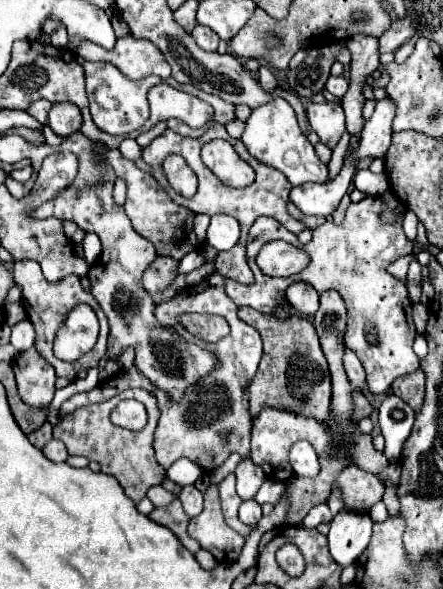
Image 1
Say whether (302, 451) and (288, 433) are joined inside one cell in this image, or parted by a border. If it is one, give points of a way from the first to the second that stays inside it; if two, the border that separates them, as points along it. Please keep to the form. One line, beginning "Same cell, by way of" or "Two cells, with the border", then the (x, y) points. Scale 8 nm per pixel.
Two cells, with the border (295, 476), (289, 458), (290, 449), (293, 447), (293, 444), (296, 444), (301, 440), (306, 440), (315, 447), (315, 450), (318, 452), (318, 455)

